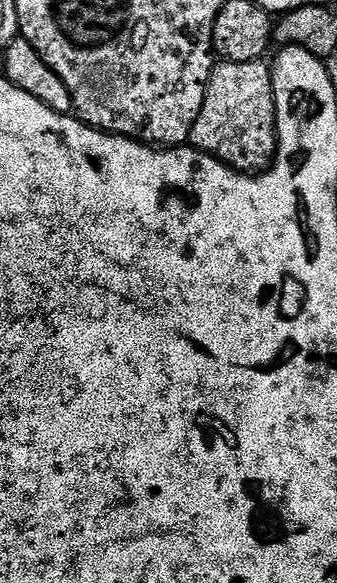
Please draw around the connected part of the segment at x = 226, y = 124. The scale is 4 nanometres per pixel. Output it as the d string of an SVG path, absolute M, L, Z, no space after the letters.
M262 60L252 62L218 62L214 65L214 73L206 87L204 106L200 110L200 118L192 126L192 134L189 143L199 148L201 152L207 152L209 156L215 156L217 160L223 160L237 172L257 174L270 166L274 158L274 151L278 149L278 111L274 101L274 87L270 77L271 65Z

